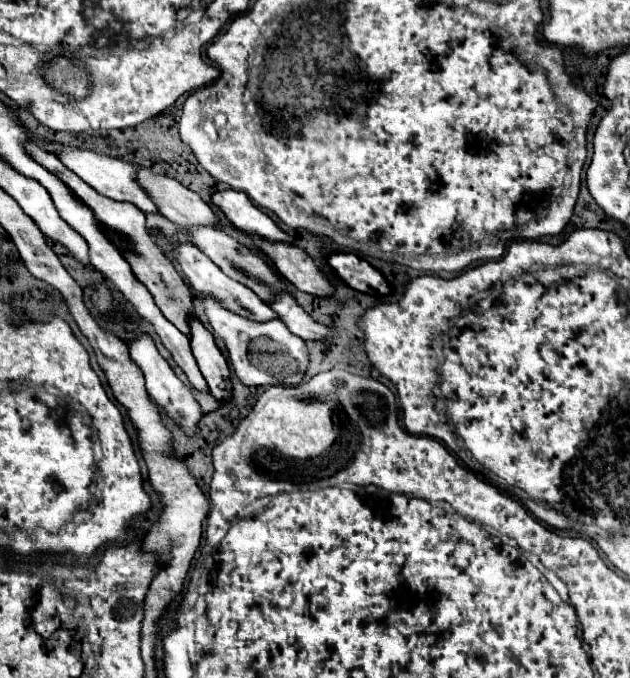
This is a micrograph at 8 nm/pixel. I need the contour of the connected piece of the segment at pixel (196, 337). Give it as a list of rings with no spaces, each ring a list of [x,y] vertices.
[[[194,316],[190,318],[190,344],[192,344],[192,354],[200,366],[200,372],[208,382],[210,392],[220,402],[226,402],[232,388],[228,362],[218,350],[214,336]]]

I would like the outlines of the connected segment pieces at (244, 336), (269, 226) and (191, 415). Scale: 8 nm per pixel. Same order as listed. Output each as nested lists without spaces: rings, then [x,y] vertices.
[[[202,294],[204,312],[208,316],[210,326],[214,332],[224,340],[230,362],[238,380],[246,386],[262,386],[262,384],[282,384],[282,386],[296,386],[304,378],[308,366],[308,352],[302,338],[288,332],[286,326],[274,318],[268,322],[254,322],[246,316],[238,316],[236,312],[228,312],[228,308],[218,306],[212,296]]]
[[[222,190],[212,194],[212,204],[238,228],[246,234],[258,234],[272,242],[292,242],[292,238],[282,232],[268,214],[256,208],[244,192]]]
[[[140,334],[140,336],[132,338],[132,340],[126,340],[126,344],[128,344],[128,350],[130,350],[130,358],[138,364],[138,368],[142,370],[142,374],[144,374],[144,378],[146,378],[146,390],[148,390],[148,394],[152,396],[152,400],[154,400],[156,404],[160,404],[160,406],[172,416],[172,420],[174,420],[178,426],[182,426],[182,430],[184,430],[188,436],[192,436],[192,434],[196,432],[198,422],[200,422],[200,418],[202,418],[204,412],[200,410],[200,406],[198,406],[198,402],[194,400],[192,392],[176,378],[176,374],[172,372],[170,364],[158,354],[156,344],[154,344],[154,338],[152,338],[150,334]]]

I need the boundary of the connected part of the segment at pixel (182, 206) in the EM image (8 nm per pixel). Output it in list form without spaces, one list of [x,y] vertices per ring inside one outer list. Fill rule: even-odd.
[[[142,164],[136,166],[136,180],[140,188],[158,204],[158,212],[180,228],[190,228],[194,224],[212,226],[218,222],[212,208],[192,190],[182,186],[178,180],[164,174],[156,174]]]

